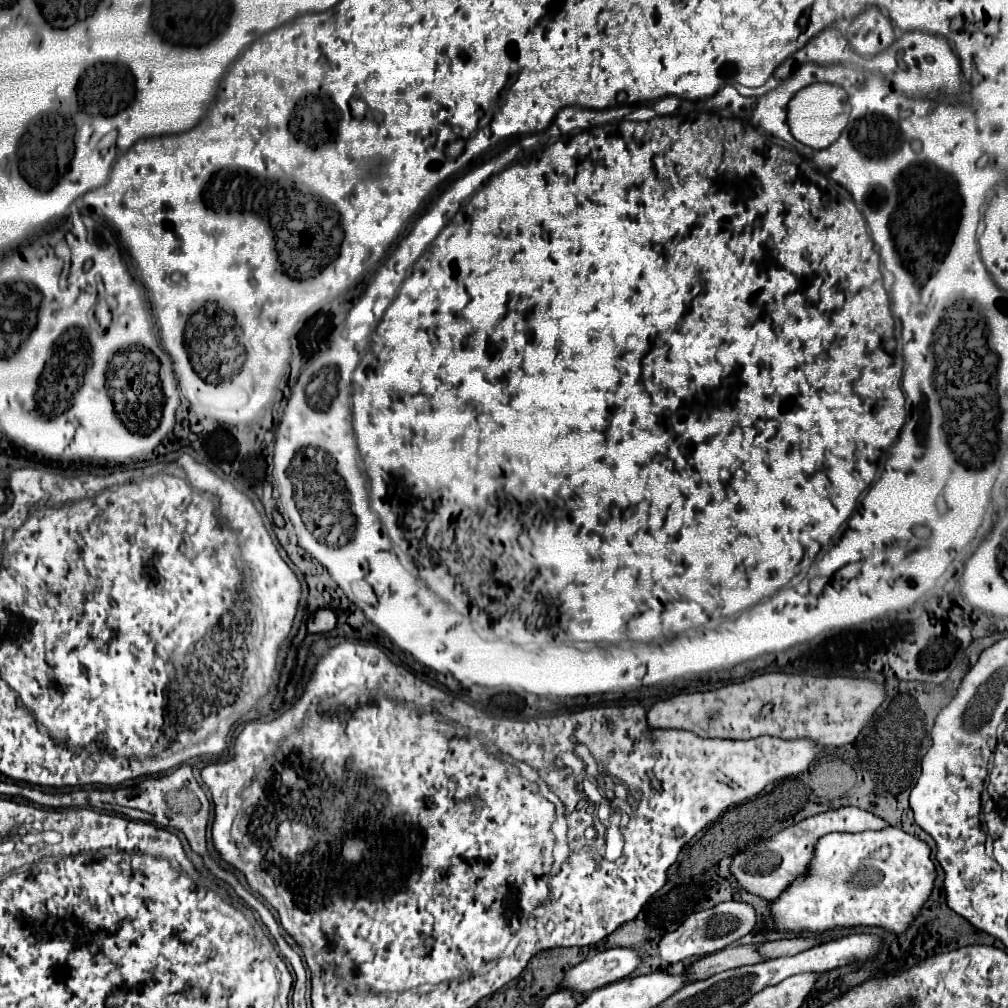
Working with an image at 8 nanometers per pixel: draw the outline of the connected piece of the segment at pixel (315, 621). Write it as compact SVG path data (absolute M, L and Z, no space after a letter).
M322 607L318 609L316 613L312 613L306 621L306 627L308 627L308 633L328 633L330 629L334 629L336 625L336 615L332 609L328 607Z

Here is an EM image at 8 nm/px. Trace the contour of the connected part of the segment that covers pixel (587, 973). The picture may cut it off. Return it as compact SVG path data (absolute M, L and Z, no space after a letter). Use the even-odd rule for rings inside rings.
M624 947L608 949L568 969L558 989L590 993L594 989L600 989L604 985L610 985L628 977L640 963L642 959L636 949L624 949Z

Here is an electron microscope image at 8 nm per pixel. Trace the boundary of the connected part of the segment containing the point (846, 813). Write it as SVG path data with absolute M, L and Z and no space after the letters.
M840 807L832 811L818 813L814 817L808 817L796 825L790 825L776 833L770 839L764 839L756 843L754 847L740 851L734 855L730 863L730 873L732 877L740 883L740 887L752 895L758 895L762 899L776 899L798 875L802 875L812 859L814 845L818 837L832 833L832 831L846 831L846 833L856 833L856 831L866 831L866 829L884 829L888 823L860 807Z

